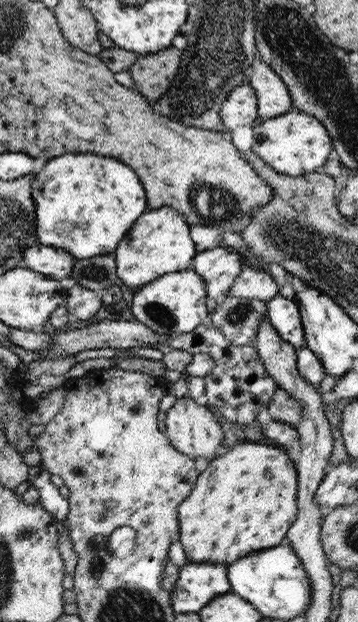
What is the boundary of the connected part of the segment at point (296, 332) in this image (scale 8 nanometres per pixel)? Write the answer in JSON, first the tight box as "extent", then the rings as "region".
{"extent":[267,295,306,349],"region":[[[279,295],[267,302],[267,316],[278,335],[300,349],[300,341],[304,337],[306,329],[302,329],[303,321],[300,321],[300,311],[296,302],[290,299],[282,299]]]}

